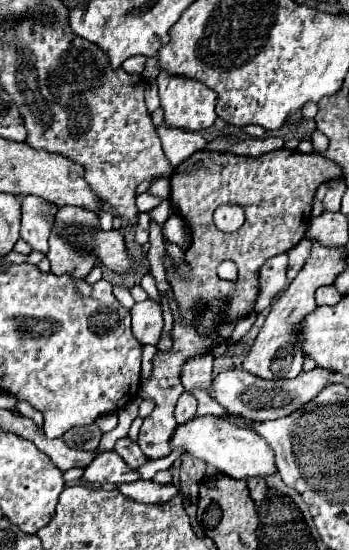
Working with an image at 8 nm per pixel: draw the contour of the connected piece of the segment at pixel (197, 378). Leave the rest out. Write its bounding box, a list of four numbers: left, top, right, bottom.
[181,351,213,393]

